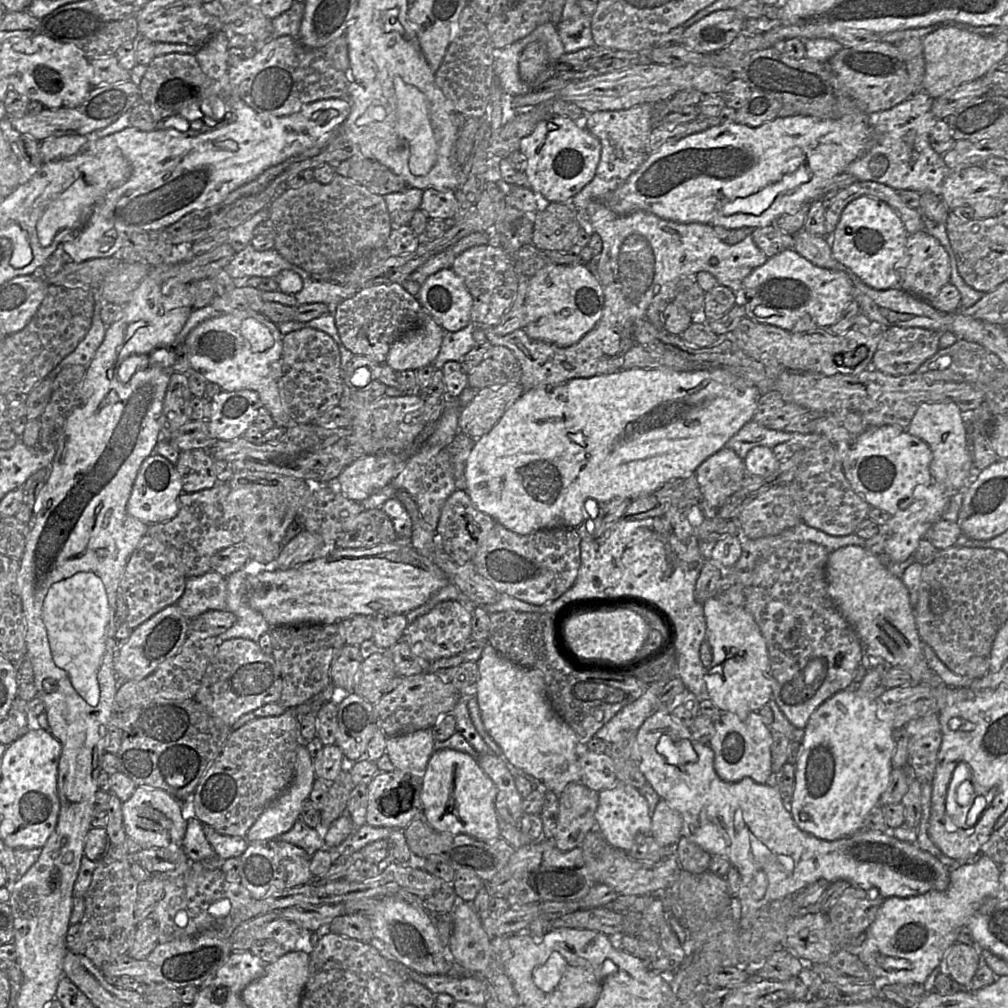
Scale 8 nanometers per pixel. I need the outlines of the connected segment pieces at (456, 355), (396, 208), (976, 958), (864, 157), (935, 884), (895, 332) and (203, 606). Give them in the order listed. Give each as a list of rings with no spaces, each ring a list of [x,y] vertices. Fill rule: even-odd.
[[[472,321],[456,332],[445,331],[440,352],[433,363],[435,369],[441,369],[447,361],[461,362],[477,344],[473,338],[473,333],[477,328],[484,330],[487,340],[489,340],[489,333],[498,335],[494,332],[493,327],[481,327]]]
[[[407,187],[403,191],[390,193],[383,196],[390,215],[392,228],[405,226],[410,223],[414,212],[420,208],[423,192],[423,190],[418,188]]]
[[[956,942],[947,952],[947,957],[943,958],[940,972],[948,974],[958,984],[967,986],[980,965],[980,949],[977,945]]]
[[[921,91],[888,110],[869,115],[872,133],[867,149],[848,165],[846,172],[858,181],[881,183],[896,191],[931,192],[941,197],[948,169],[929,142],[931,128],[938,120],[932,113],[932,102],[933,98]]]
[[[655,710],[637,730],[640,751],[639,768],[659,797],[676,810],[682,820],[682,835],[713,855],[723,856],[741,875],[736,901],[740,920],[750,919],[769,902],[794,896],[808,885],[824,879],[832,883],[845,880],[859,887],[872,898],[908,898],[931,890],[944,891],[950,883],[951,869],[940,859],[922,850],[916,843],[894,837],[890,831],[863,829],[834,841],[818,839],[798,828],[791,812],[784,805],[777,788],[770,782],[759,784],[749,777],[730,783],[719,778],[714,769],[714,752],[709,744],[696,741],[688,727],[677,721],[669,711]]]
[[[883,327],[871,367],[890,375],[909,375],[939,350],[940,334],[924,328]]]
[[[214,571],[188,577],[182,597],[176,603],[190,621],[209,610],[227,610],[227,578]]]

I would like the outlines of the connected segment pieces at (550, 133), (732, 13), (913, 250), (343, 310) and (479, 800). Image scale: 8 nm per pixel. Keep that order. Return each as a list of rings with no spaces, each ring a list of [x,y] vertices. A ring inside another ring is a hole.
[[[554,115],[540,121],[534,130],[520,140],[519,150],[527,159],[524,170],[529,182],[529,188],[534,193],[540,193],[549,203],[569,203],[580,190],[595,176],[601,155],[601,144],[597,137],[585,128],[580,128],[575,121],[566,117]]]
[[[736,9],[713,12],[684,31],[681,46],[701,54],[721,51],[744,33],[745,19]]]
[[[920,230],[910,234],[906,243],[909,262],[899,287],[927,302],[931,302],[941,288],[950,283],[949,256],[940,242]]]
[[[400,283],[376,284],[341,301],[334,309],[340,338],[353,354],[364,355],[378,363],[385,363],[391,345],[417,326],[422,306],[416,296]]]
[[[440,749],[433,752],[421,775],[422,812],[435,830],[451,834],[466,834],[482,841],[500,838],[499,817],[495,807],[496,785],[480,767],[477,757],[453,749]]]

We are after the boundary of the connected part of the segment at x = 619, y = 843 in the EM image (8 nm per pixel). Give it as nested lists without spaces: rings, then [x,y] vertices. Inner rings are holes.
[[[617,780],[612,787],[601,790],[598,797],[595,812],[596,828],[610,845],[629,851],[637,835],[650,833],[652,815],[649,812],[648,802],[639,789]]]

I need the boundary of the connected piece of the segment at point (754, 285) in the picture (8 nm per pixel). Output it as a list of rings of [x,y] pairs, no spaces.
[[[794,249],[784,250],[760,267],[755,268],[735,292],[736,303],[745,308],[746,316],[757,323],[772,325],[790,332],[829,330],[853,300],[853,284],[848,273],[818,267],[803,258]]]

